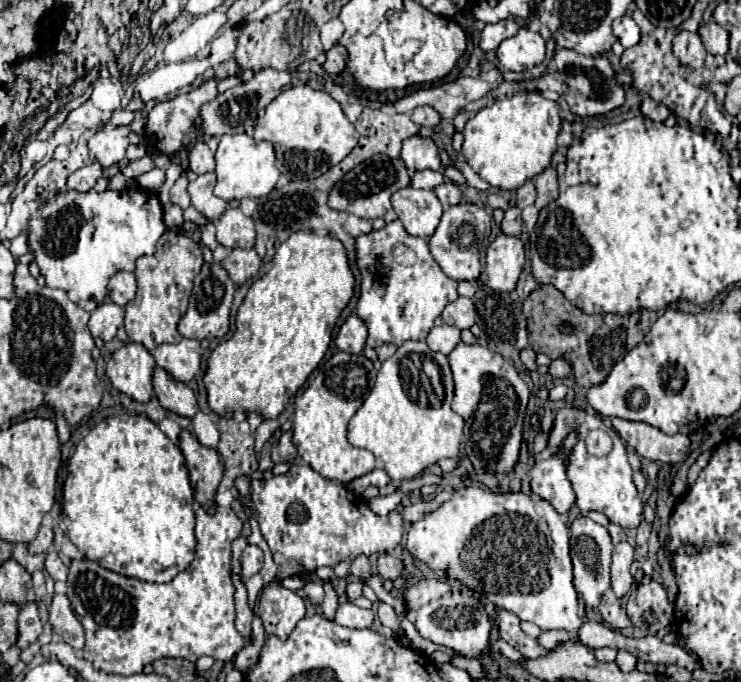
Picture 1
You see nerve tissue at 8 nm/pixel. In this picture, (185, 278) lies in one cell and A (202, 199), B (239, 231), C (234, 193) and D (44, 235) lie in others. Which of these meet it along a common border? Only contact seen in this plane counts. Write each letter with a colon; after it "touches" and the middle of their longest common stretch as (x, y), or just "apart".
A: apart
B: apart
C: apart
D: touches (149, 254)

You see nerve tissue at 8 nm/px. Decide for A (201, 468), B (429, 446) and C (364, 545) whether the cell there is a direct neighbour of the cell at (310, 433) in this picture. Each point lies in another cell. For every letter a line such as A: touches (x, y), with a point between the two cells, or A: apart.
A: apart
B: touches (350, 420)
C: touches (323, 475)

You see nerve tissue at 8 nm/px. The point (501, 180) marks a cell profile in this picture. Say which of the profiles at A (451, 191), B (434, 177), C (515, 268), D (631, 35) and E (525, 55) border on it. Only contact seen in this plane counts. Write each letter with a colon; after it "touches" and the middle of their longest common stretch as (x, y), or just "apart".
A: apart
B: apart
C: apart
D: apart
E: apart

